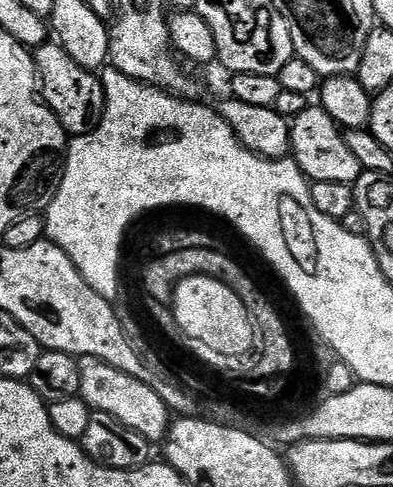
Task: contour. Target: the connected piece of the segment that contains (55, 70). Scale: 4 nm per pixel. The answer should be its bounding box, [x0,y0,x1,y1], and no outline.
[33,40,107,136]

